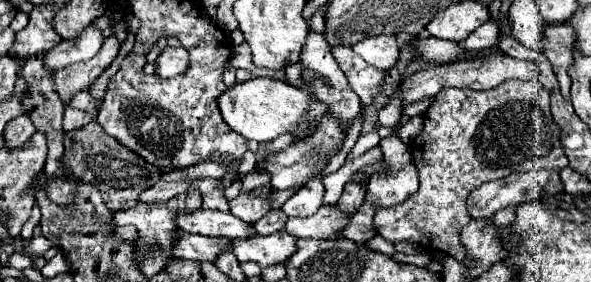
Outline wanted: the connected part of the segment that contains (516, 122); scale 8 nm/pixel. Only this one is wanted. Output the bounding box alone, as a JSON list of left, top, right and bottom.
[375,79,567,263]

